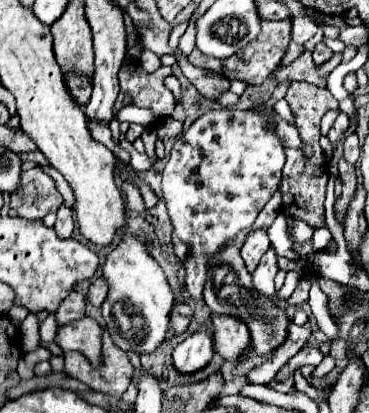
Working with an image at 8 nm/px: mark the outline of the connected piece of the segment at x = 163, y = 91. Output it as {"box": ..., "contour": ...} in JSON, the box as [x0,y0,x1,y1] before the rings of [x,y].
{"box":[114,62,174,120],"contour":[[[138,62],[122,64],[122,66],[120,66],[120,72],[118,72],[118,78],[120,78],[120,94],[118,94],[118,100],[116,100],[116,104],[114,104],[114,112],[122,110],[122,108],[126,106],[126,96],[130,96],[134,106],[152,110],[152,114],[154,114],[156,120],[168,118],[168,116],[174,112],[174,94],[164,86],[164,78],[166,78],[168,74],[170,74],[170,66],[160,66],[156,72],[146,74]]]}

